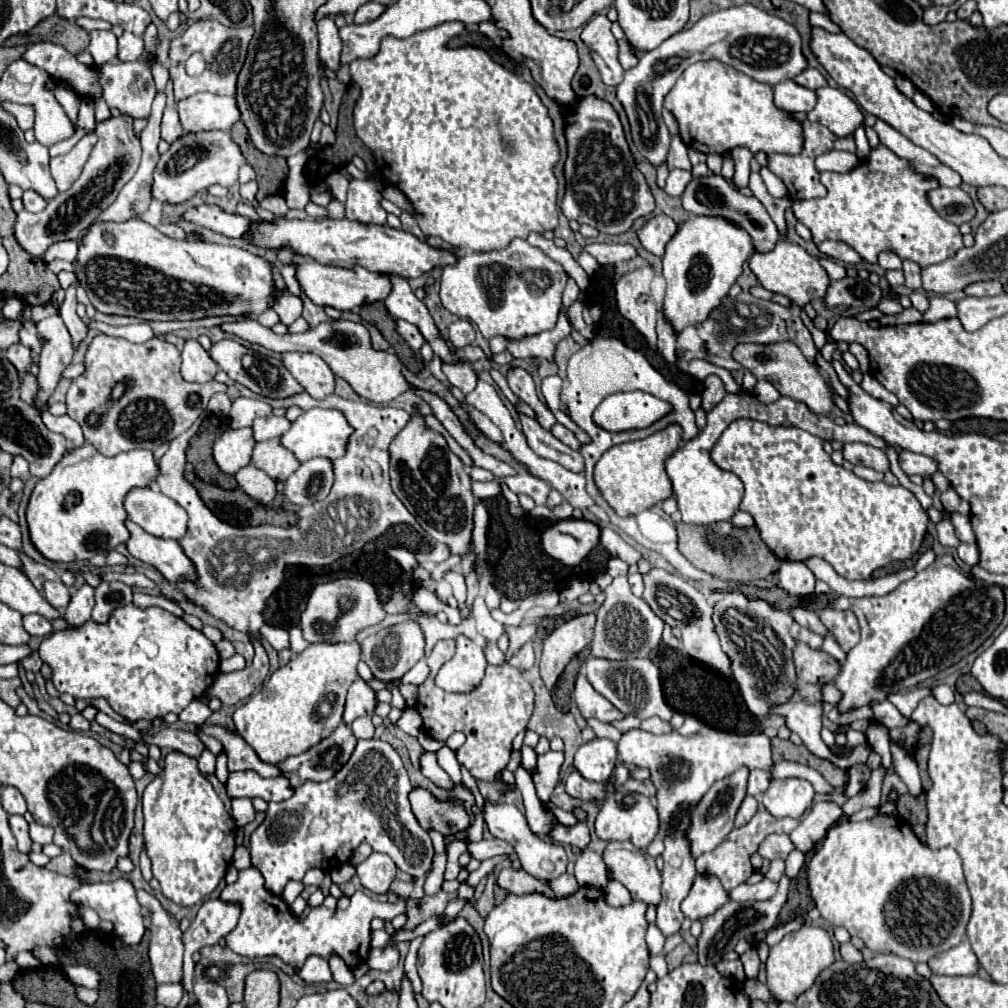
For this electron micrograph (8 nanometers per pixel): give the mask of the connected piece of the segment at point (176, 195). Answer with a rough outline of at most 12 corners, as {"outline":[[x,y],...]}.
{"outline":[[229,132],[185,134],[161,156],[151,198],[183,204],[231,186],[245,164]]}

